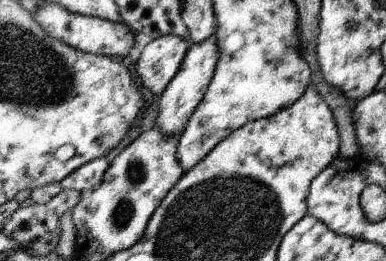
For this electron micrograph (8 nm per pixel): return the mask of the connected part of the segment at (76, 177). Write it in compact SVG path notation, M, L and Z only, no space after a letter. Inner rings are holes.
M107 157L90 160L81 167L77 167L71 175L67 175L60 183L65 190L74 190L82 193L96 189L102 183L105 171L111 166Z

